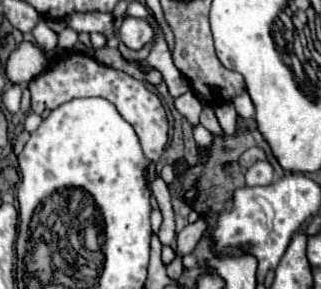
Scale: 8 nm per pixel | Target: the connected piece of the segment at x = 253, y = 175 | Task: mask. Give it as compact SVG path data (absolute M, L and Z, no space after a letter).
M256 162L246 172L246 186L268 186L274 180L274 170L268 162Z

